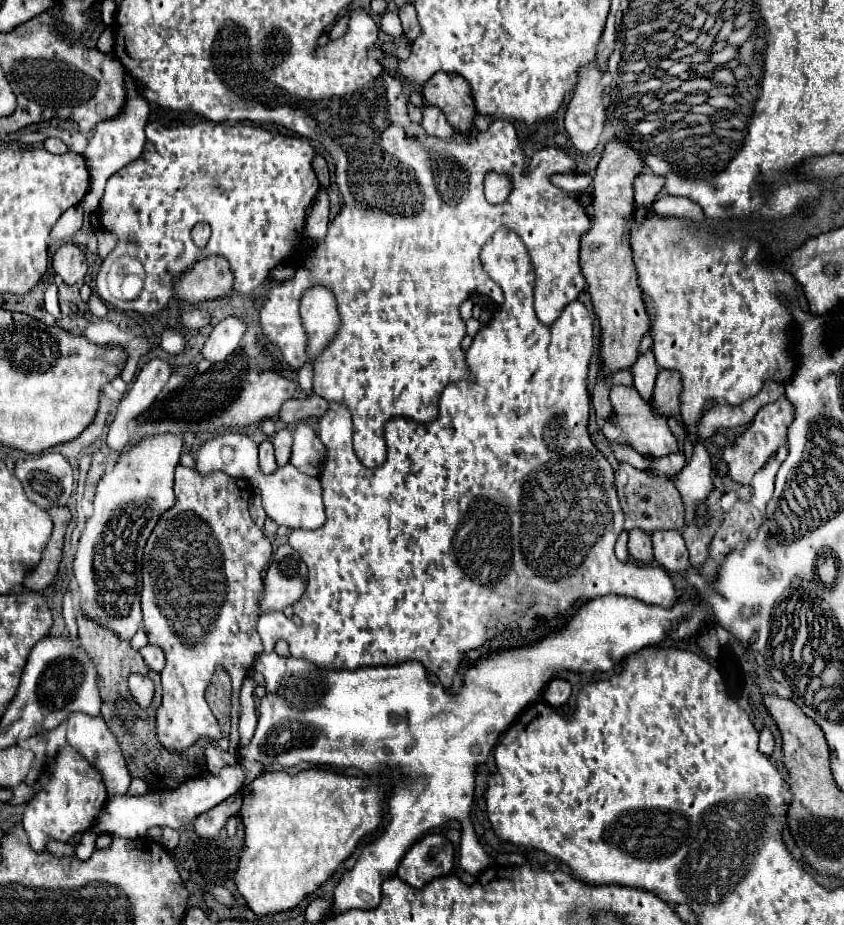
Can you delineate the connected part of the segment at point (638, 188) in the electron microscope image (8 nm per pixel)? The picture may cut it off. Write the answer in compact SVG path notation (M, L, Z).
M648 169L642 171L642 175L636 177L634 181L634 199L638 207L650 207L656 199L656 195L664 189L664 177L660 175L650 175Z

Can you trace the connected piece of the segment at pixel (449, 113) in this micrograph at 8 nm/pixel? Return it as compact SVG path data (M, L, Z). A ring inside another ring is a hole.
M434 73L424 85L422 85L422 97L426 103L440 107L450 125L456 133L468 133L472 131L472 119L476 115L472 91L468 81L460 75L452 73Z

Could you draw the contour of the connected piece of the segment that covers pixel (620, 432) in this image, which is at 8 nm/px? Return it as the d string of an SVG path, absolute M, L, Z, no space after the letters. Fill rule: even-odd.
M612 385L610 401L612 401L614 419L608 419L602 427L602 433L608 439L608 443L628 445L644 457L664 457L664 455L670 455L676 451L676 439L666 425L666 417L656 417L656 413L652 413L652 405L648 405L640 397L636 387Z

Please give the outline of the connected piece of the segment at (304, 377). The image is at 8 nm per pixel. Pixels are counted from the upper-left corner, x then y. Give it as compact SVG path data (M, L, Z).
M304 365L300 371L298 371L298 385L300 389L306 393L306 395L312 395L312 365Z

